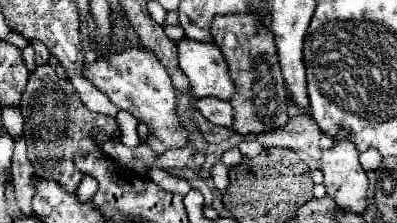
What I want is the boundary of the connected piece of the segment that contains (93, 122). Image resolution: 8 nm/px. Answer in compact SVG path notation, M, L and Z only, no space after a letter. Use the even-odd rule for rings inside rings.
M48 64L38 66L30 78L20 100L20 112L24 116L24 134L28 142L28 158L36 168L36 174L44 180L58 182L66 192L74 192L82 180L82 174L74 168L72 154L76 150L92 150L108 142L116 130L116 118L104 114L92 114L84 110L78 92L68 80L58 78Z

